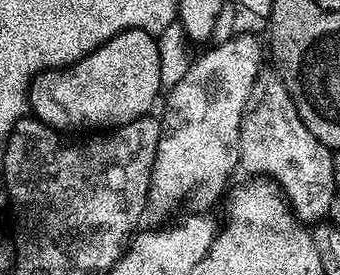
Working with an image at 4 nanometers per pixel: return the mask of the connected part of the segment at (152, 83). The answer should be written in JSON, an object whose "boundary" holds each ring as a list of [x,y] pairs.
{"boundary":[[[127,29],[74,65],[44,70],[28,88],[28,100],[33,116],[52,129],[102,131],[147,116],[161,93],[157,38],[145,29]]]}

